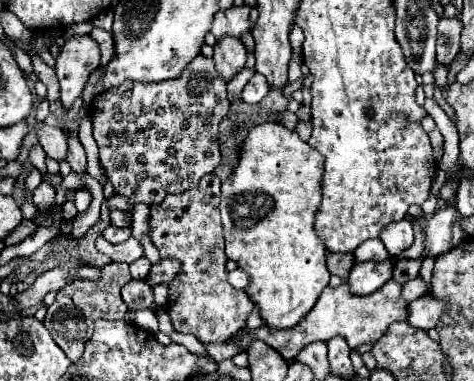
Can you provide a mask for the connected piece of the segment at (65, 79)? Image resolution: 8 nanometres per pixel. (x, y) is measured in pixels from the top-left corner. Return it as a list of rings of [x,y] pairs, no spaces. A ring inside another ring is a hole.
[[[89,35],[71,37],[65,41],[57,55],[57,77],[61,83],[61,103],[69,111],[75,99],[81,97],[81,91],[89,75],[101,65],[101,53],[97,41]]]

